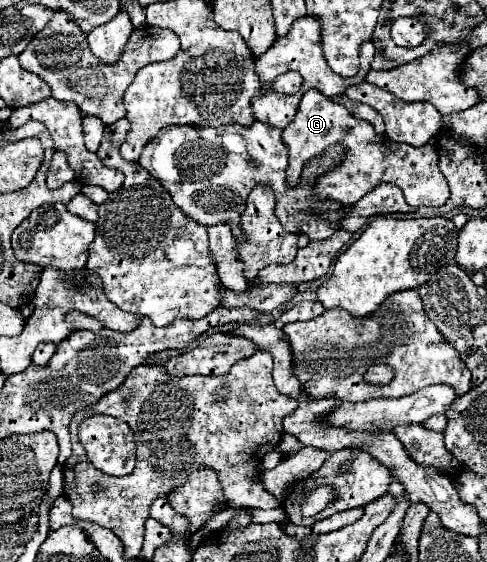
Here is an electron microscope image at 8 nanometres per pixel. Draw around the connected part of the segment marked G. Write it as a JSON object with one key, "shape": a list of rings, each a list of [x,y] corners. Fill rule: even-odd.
{"shape":[[[306,91],[302,97],[294,121],[284,129],[282,141],[288,147],[290,165],[286,169],[286,181],[292,185],[300,183],[302,169],[316,155],[322,155],[328,147],[338,143],[346,145],[346,155],[342,167],[334,167],[320,175],[314,183],[314,191],[320,199],[330,199],[342,205],[354,205],[360,195],[366,195],[380,181],[398,185],[404,191],[408,205],[428,205],[440,207],[448,199],[448,183],[438,169],[438,151],[432,145],[412,147],[406,143],[394,143],[386,135],[376,135],[368,121],[356,119],[344,105],[334,103],[320,91]]]}

